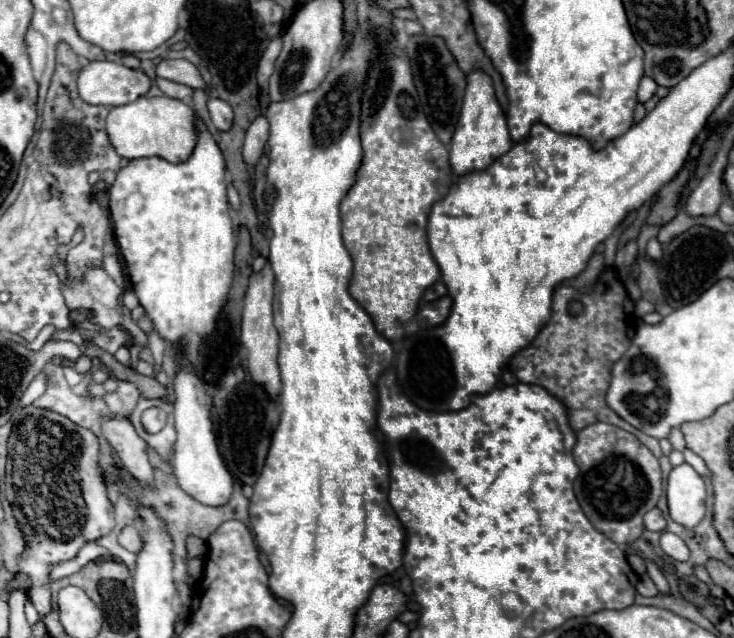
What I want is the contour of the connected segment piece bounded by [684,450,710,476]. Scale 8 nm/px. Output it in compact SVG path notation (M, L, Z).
M684 450L684 460L686 460L700 476L708 476L708 474L710 474L708 468L704 466L704 460L702 460L700 456L696 456L692 450Z

